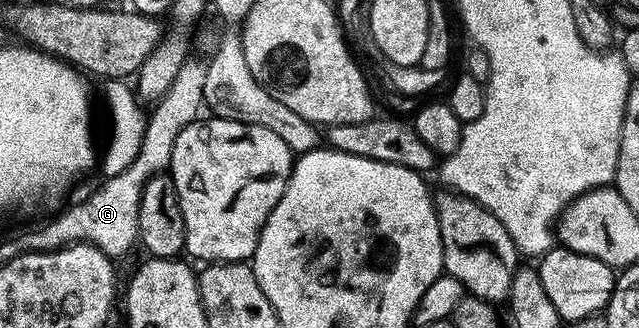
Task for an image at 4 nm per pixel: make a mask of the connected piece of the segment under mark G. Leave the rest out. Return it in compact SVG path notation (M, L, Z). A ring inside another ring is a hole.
M194 58L187 59L177 72L176 78L168 92L153 105L147 117L143 143L140 154L133 164L129 165L119 176L105 179L102 186L96 189L82 202L66 209L54 220L44 225L42 230L34 230L21 236L29 253L57 250L74 242L90 242L100 248L112 260L124 255L137 243L139 228L139 204L144 184L156 174L163 173L170 164L172 148L176 137L185 126L194 122L199 110L203 107L204 75L206 65Z

